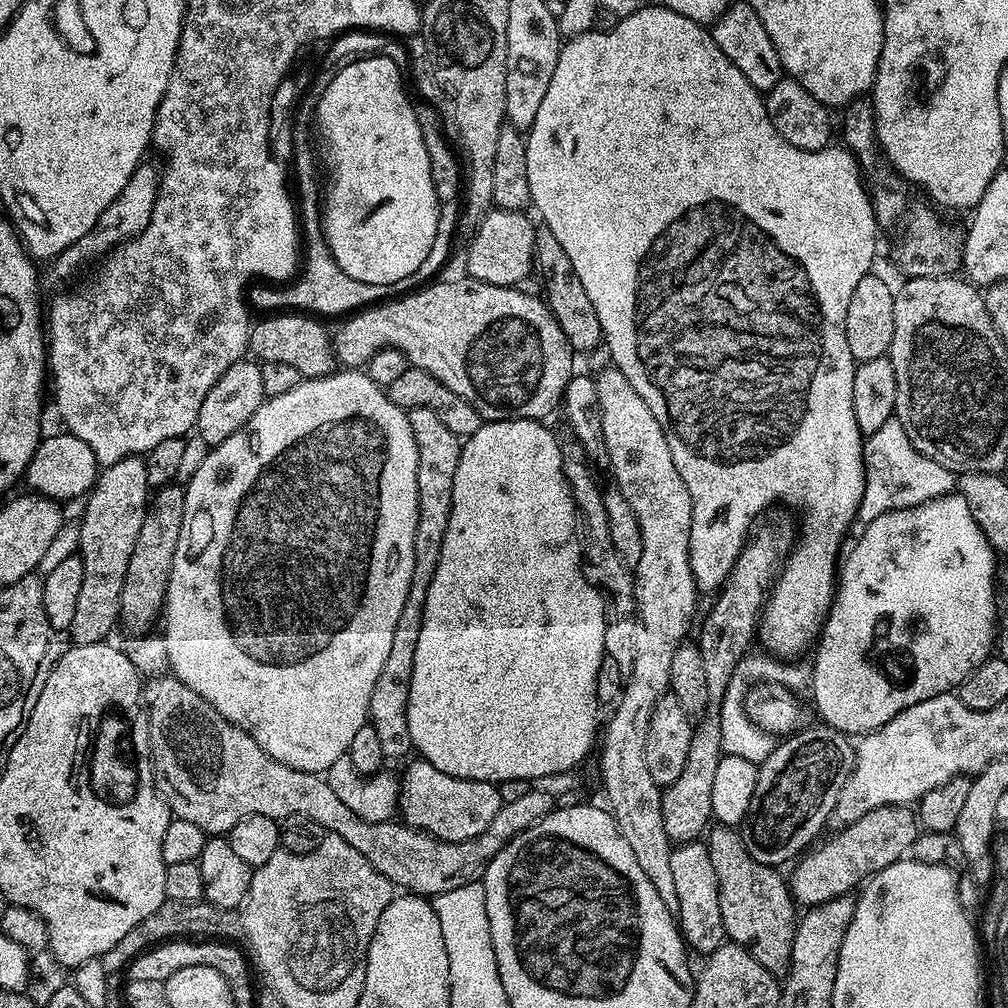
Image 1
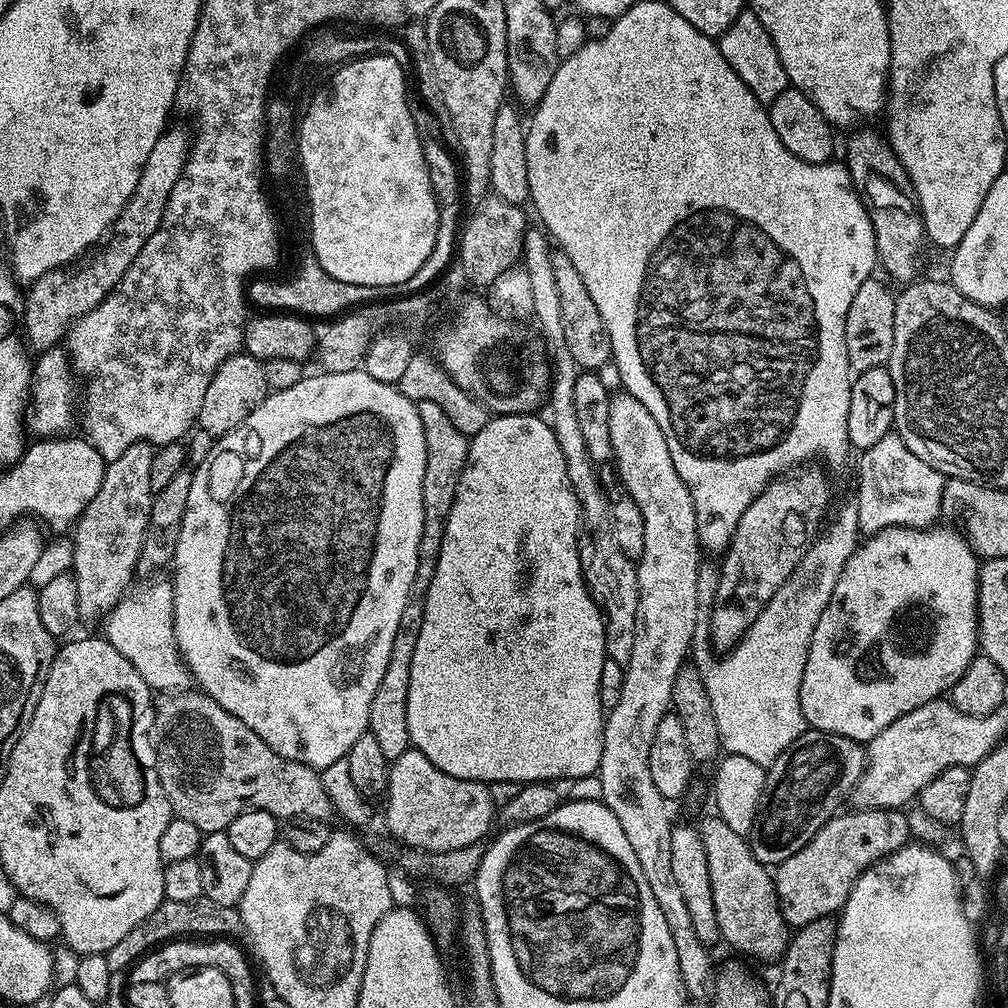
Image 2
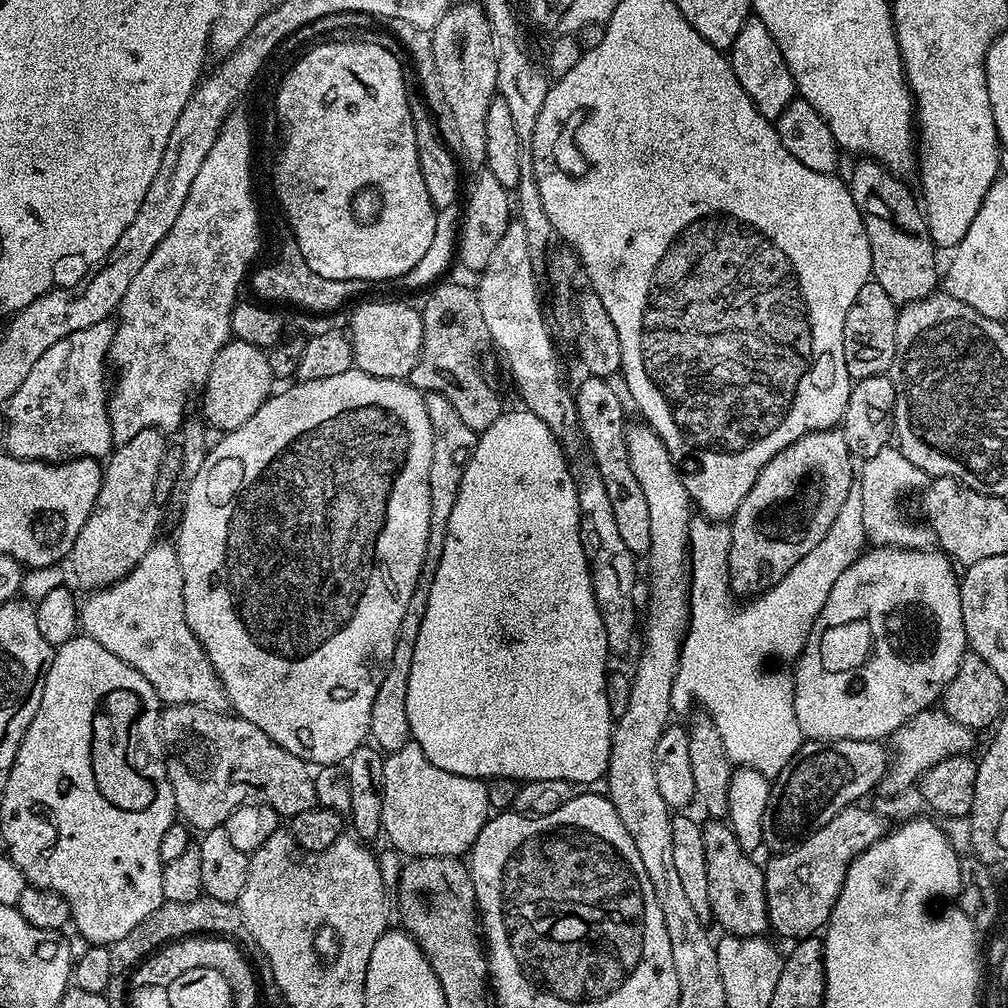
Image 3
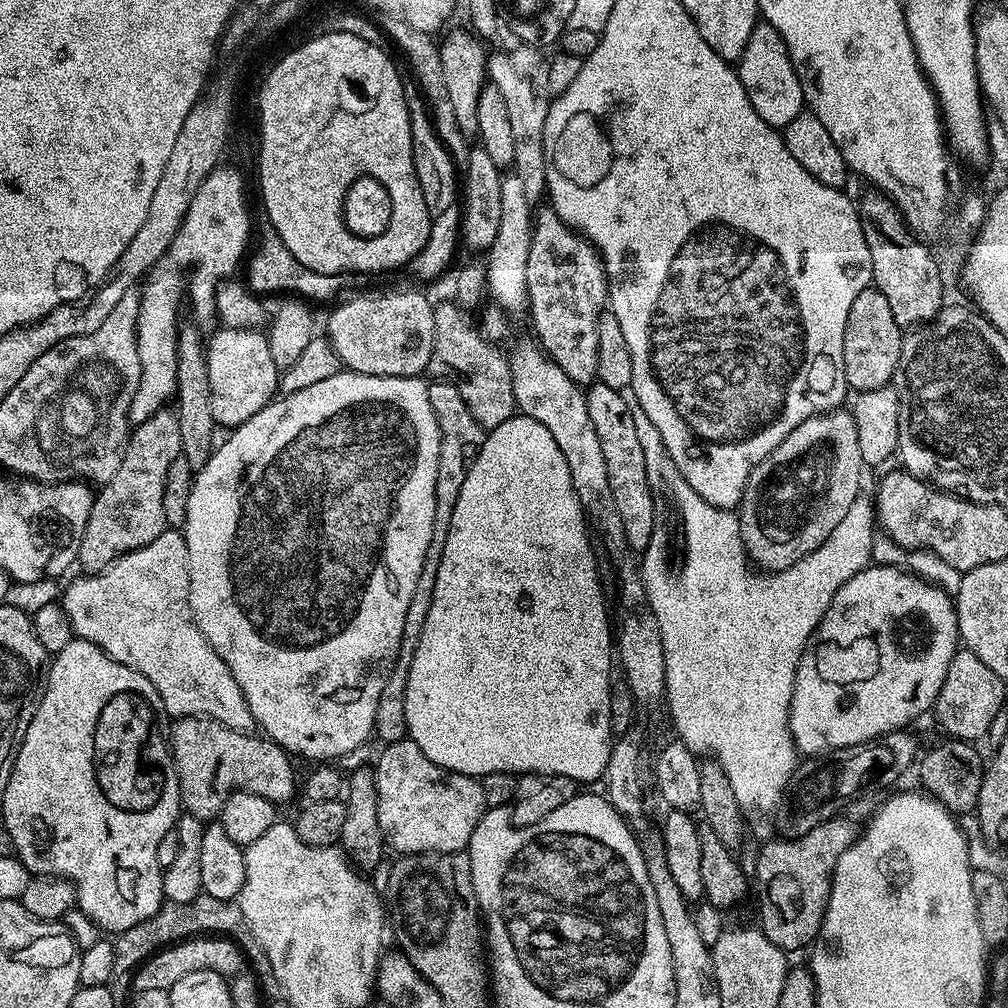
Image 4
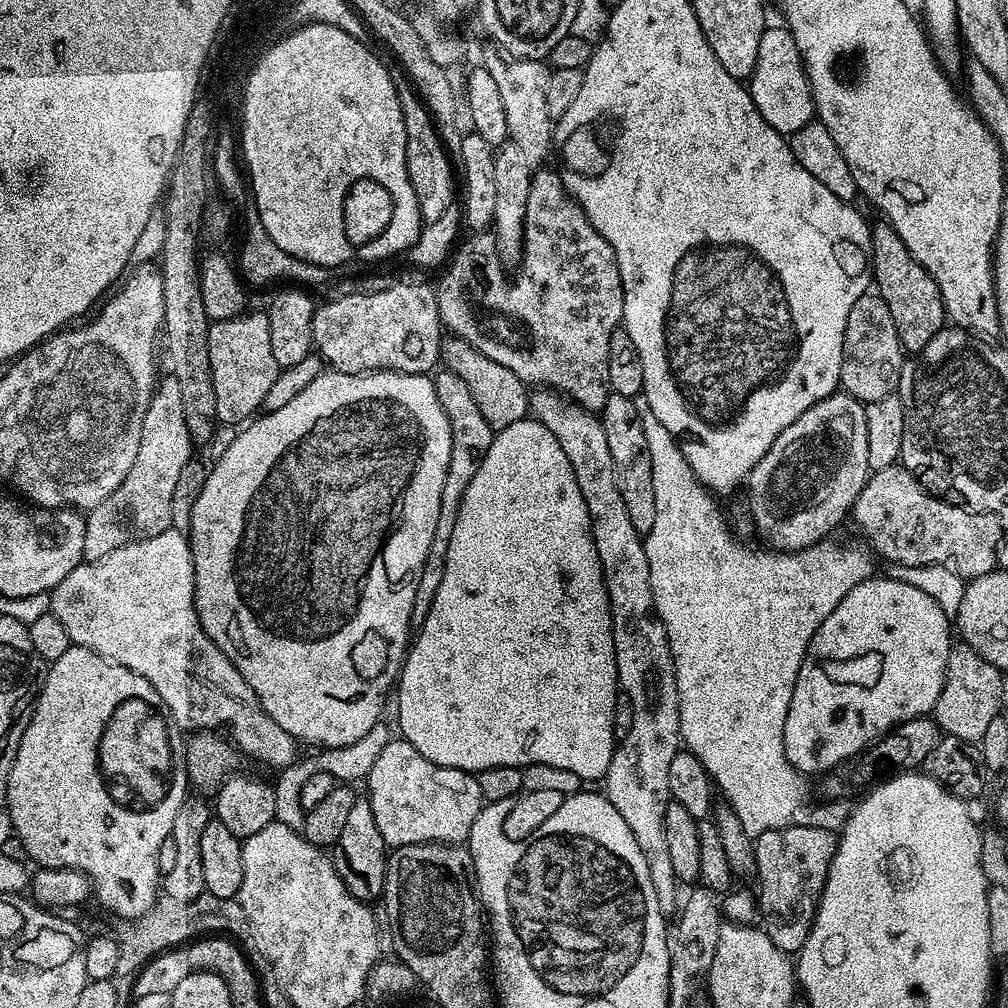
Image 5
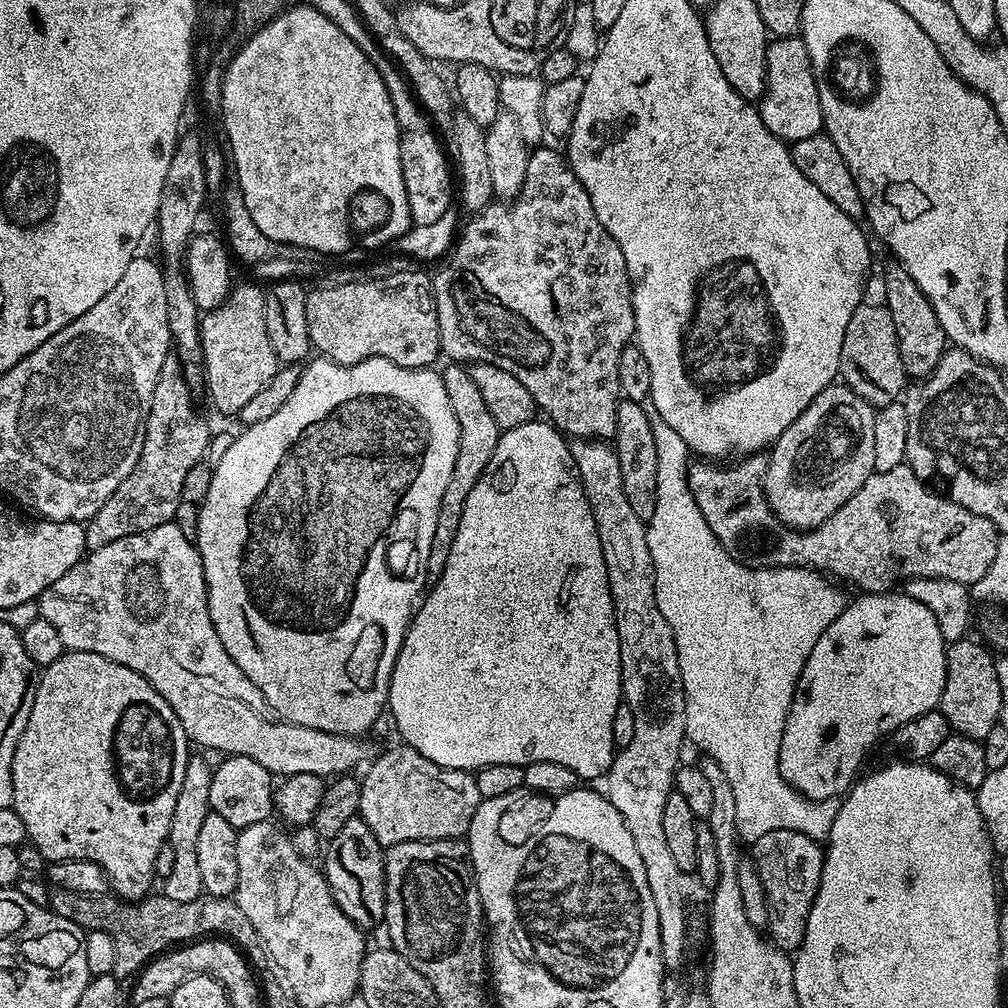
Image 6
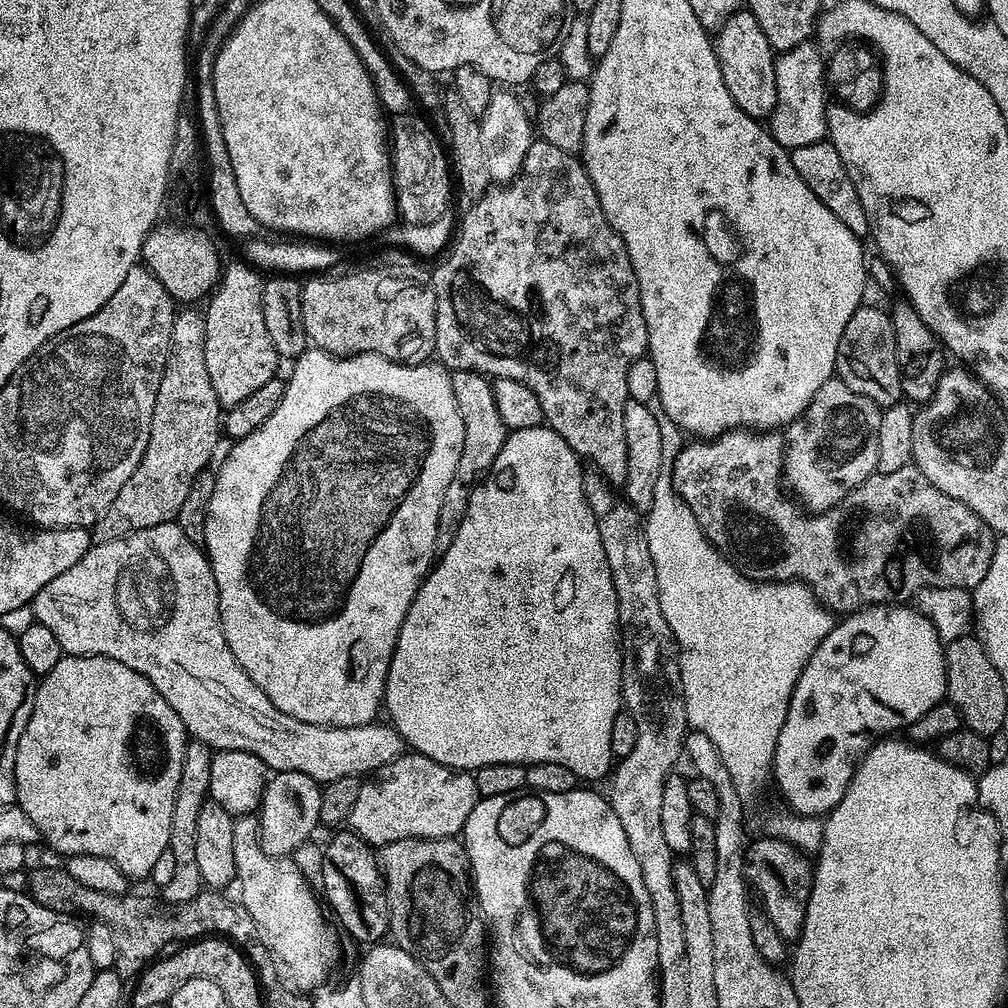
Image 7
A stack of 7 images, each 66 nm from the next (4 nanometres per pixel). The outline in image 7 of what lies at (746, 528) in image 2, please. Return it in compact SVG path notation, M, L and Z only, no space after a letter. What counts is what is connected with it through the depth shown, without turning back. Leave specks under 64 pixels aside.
M833 378L814 394L802 415L787 425L784 480L807 511L817 513L833 508L876 471L881 411L881 405L854 394L846 382Z

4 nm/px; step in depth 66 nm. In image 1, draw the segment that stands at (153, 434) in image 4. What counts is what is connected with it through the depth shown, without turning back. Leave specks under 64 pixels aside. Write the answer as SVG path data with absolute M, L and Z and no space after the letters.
M127 456L122 458L122 462L107 465L97 475L96 483L84 502L84 517L78 520L82 590L78 590L74 622L70 622L66 632L72 635L72 644L103 644L111 637L108 635L112 627L120 620L120 599L126 566L130 566L130 554L134 554L134 542L138 542L138 530L142 530L142 518L147 514L150 503L143 456Z

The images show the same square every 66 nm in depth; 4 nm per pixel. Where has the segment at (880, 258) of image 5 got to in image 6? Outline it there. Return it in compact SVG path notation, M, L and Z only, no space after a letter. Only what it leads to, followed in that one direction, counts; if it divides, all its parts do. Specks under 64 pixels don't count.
M893 266L885 274L882 300L890 310L890 318L894 318L898 354L902 358L905 377L928 376L934 370L934 366L938 366L938 362L946 350L946 337L938 322L938 314L934 314L934 306L930 306L926 294L922 294L922 290L918 290L918 282L914 282L914 278L910 278L910 274L906 274L906 270L899 266Z

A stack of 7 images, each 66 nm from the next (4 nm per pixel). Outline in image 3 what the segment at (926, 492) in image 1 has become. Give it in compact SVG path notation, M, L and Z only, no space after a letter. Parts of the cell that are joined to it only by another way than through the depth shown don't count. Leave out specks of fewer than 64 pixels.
M889 446L878 450L874 458L863 461L858 468L858 487L862 494L862 523L866 526L868 544L887 548L889 546L899 546L901 548L920 548L920 532L916 528L911 528L904 521L904 516L900 513L900 499L907 492L923 489L929 483L930 478L906 454L900 452L899 447Z

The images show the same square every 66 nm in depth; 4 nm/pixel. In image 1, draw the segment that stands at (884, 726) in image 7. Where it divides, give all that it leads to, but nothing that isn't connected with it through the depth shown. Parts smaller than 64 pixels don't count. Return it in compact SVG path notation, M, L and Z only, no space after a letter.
M959 494L938 496L913 508L894 510L886 514L878 514L878 518L867 521L863 525L864 533L856 540L852 549L847 549L838 568L836 595L832 597L832 606L824 618L824 627L815 641L816 661L810 668L810 684L812 680L812 700L816 703L816 712L829 728L845 734L863 734L873 732L890 718L894 718L902 710L914 706L918 702L926 702L926 698L934 698L943 692L959 689L960 684L984 660L993 655L998 633L998 605L996 606L996 559L998 553L991 542L984 537L984 531L978 522L974 522L970 506L966 498Z

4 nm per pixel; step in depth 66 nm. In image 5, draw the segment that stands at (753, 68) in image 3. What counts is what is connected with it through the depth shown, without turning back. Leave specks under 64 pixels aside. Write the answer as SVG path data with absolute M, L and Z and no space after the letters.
M765 27L758 41L758 62L754 62L754 70L746 87L758 114L762 114L774 130L788 138L793 132L802 130L802 126L813 123L816 103L812 100L812 87L808 75L804 73L798 46L787 27L779 27Z

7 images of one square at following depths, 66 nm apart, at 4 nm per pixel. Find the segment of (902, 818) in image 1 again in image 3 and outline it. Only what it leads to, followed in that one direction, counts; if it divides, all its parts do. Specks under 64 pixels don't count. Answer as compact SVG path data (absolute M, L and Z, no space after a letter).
M871 807L843 808L837 816L830 818L830 822L826 822L826 826L810 834L810 838L788 852L773 855L772 861L763 865L771 931L785 936L788 942L815 937L832 916L854 858L878 843L889 828L889 821L873 812Z

